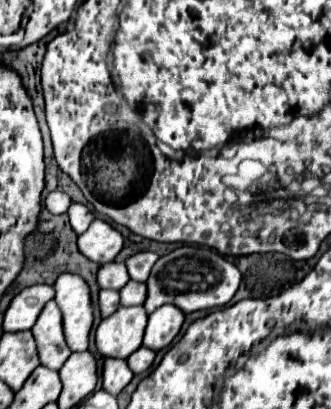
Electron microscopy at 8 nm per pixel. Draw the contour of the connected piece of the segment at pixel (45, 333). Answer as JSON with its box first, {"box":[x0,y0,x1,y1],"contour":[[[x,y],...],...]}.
{"box":[32,300,72,370],"contour":[[[54,300],[44,306],[42,316],[36,320],[32,334],[36,336],[40,364],[52,370],[60,370],[64,362],[70,358],[72,350],[66,346],[64,332],[62,332],[62,312]]]}

